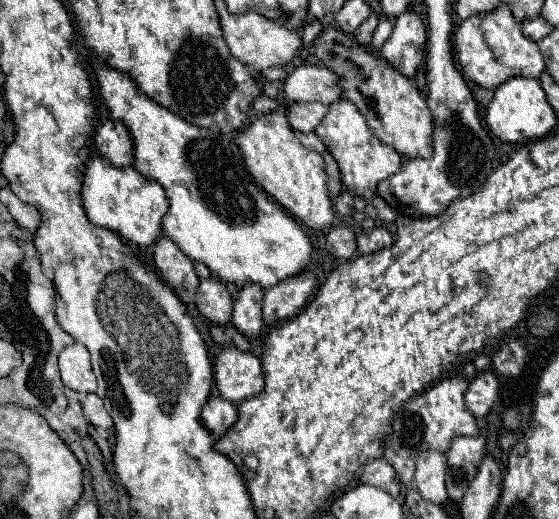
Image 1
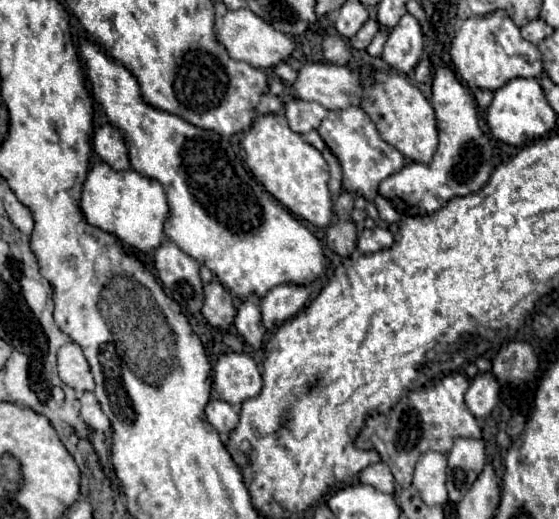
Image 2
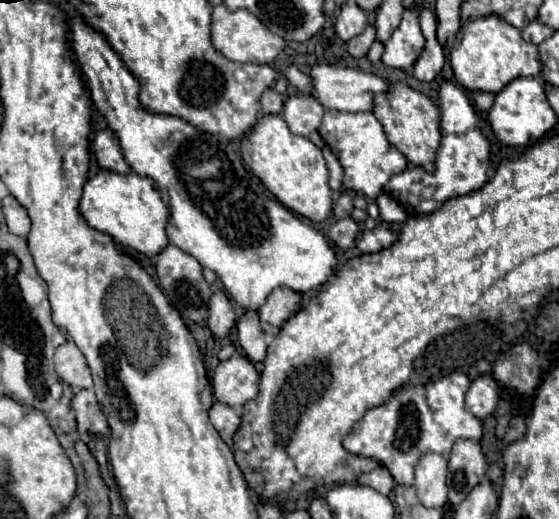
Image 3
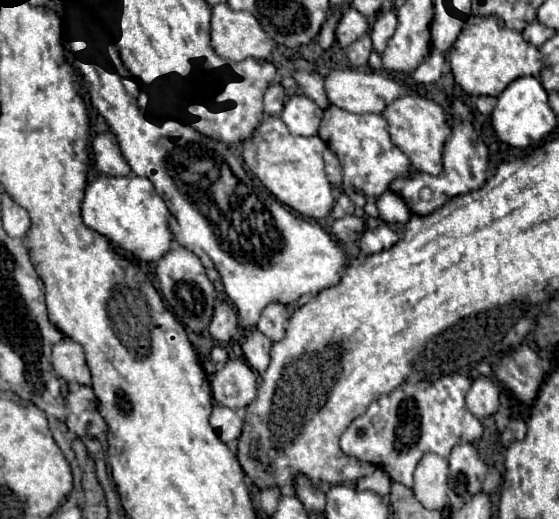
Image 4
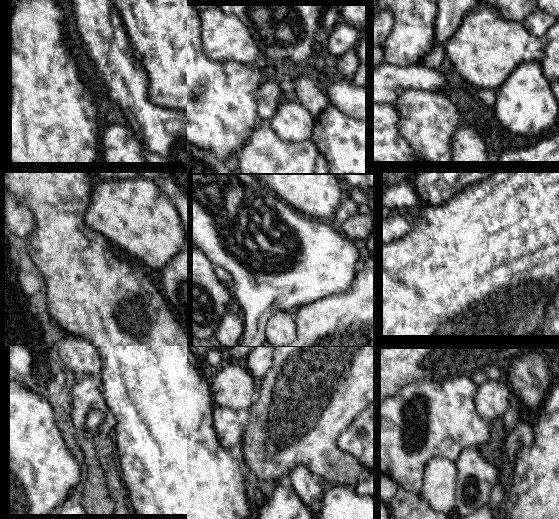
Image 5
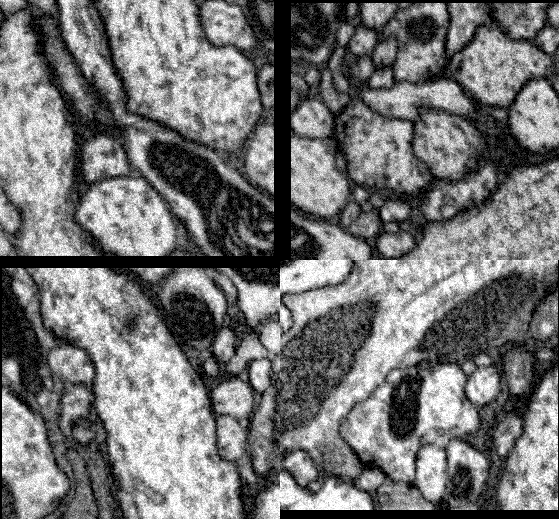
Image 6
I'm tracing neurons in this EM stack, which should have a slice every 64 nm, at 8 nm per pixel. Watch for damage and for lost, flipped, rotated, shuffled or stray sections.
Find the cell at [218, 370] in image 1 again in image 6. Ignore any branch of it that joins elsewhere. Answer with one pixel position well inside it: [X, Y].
[234, 397]

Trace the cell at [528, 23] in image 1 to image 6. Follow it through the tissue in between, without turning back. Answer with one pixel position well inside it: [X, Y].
[548, 40]

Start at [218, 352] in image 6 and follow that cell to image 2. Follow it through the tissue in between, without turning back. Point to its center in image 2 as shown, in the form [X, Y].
[219, 310]

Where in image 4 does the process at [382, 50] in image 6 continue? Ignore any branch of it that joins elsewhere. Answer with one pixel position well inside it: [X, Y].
[385, 27]

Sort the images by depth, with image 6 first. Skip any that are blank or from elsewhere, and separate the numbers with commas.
6, 5, 4, 3, 2, 1

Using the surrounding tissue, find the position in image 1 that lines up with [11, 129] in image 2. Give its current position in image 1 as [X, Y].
[11, 129]

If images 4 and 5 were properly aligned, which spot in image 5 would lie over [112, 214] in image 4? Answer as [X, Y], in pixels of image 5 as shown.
[117, 213]

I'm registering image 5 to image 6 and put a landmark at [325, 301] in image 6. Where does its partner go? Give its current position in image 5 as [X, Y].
[333, 312]

